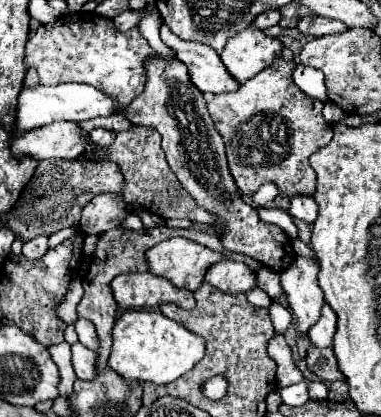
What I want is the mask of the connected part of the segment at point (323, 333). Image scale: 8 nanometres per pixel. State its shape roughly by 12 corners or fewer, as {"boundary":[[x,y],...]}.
{"boundary":[[330,305],[308,331],[312,345],[330,347],[336,315]]}

